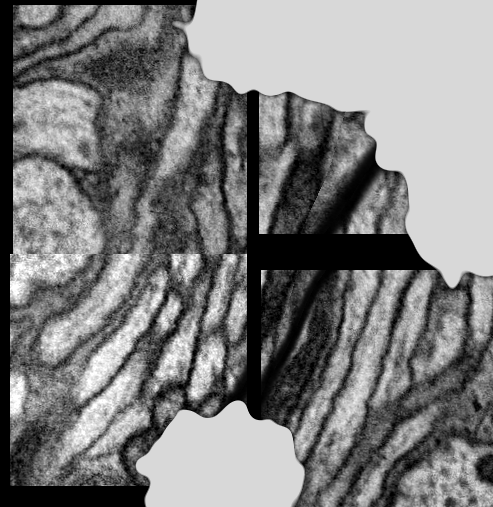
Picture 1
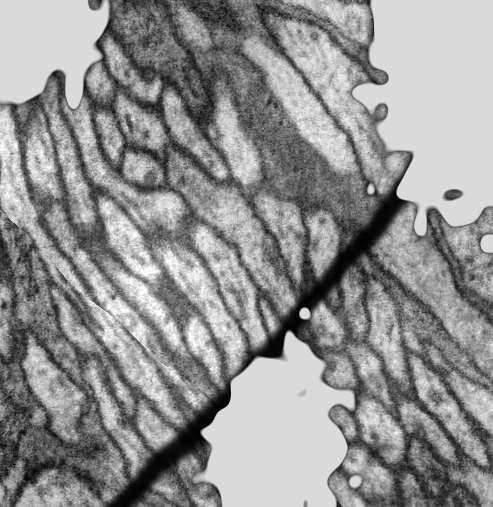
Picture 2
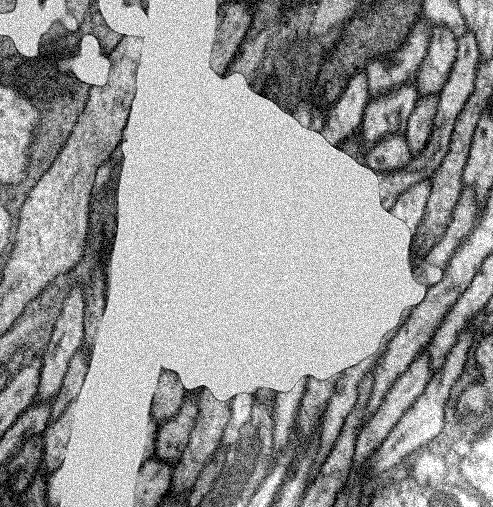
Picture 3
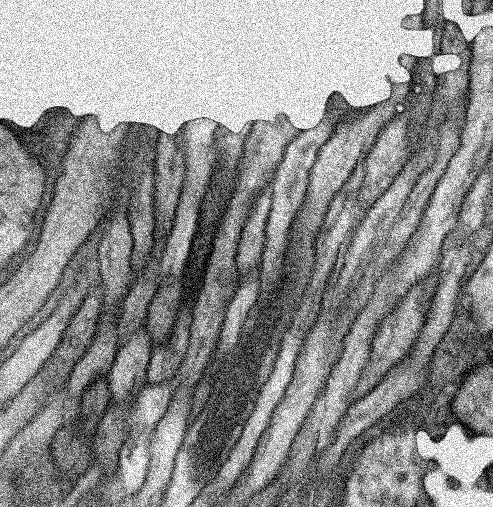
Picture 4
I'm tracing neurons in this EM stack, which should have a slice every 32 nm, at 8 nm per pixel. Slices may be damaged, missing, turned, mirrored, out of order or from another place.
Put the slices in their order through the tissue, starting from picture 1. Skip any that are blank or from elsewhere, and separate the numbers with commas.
1, 4, 2, 3

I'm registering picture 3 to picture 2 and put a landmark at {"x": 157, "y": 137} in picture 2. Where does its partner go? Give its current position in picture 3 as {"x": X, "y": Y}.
{"x": 374, "y": 117}

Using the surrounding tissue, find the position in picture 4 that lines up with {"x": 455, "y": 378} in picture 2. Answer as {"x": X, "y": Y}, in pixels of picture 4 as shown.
{"x": 54, "y": 324}

